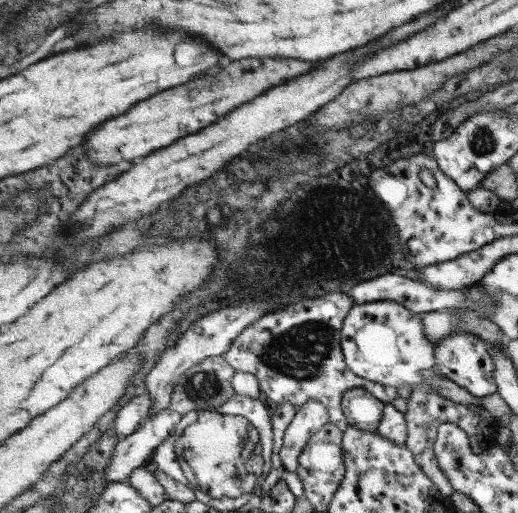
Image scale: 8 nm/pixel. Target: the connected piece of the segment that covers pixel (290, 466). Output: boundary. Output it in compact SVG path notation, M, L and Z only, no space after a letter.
M316 399L299 409L286 431L284 448L280 452L284 468L288 472L297 472L300 455L308 445L310 437L329 421L328 407Z

